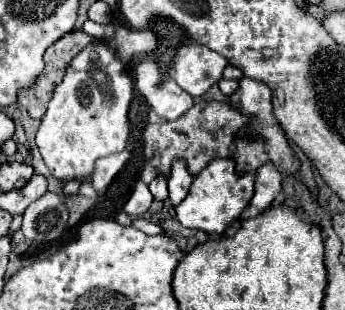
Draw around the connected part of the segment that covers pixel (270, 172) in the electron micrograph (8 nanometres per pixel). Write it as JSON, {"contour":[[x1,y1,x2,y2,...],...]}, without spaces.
{"contour":[[263,165,255,175,255,195,251,205,255,205,259,211,269,209,281,195,281,181,283,175,273,165]]}

